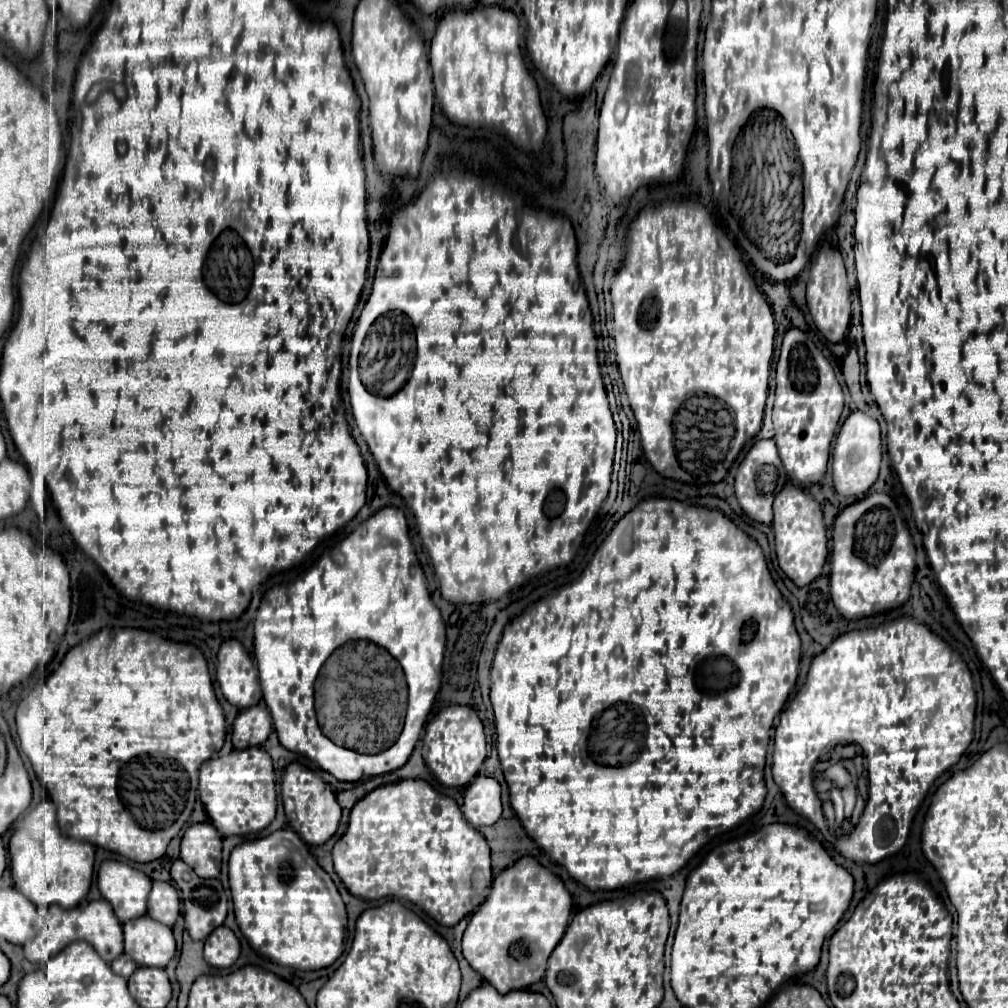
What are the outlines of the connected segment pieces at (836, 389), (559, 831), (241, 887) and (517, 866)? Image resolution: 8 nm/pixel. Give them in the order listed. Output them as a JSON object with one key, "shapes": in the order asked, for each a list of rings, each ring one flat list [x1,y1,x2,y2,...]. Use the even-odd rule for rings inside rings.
{"shapes":[[[799,328,787,330,777,362,777,390,773,404,775,444,789,478,797,486,819,482,827,470,831,440,843,410,843,390,829,360]],[[647,498,621,518,605,540,607,544,599,546,593,560,577,580,543,596,529,610,515,616,505,626,491,668,496,748,511,792,511,806,527,834,589,890,615,890,633,882,643,882,647,878,667,878,681,870,701,846,710,842,707,840,761,810,767,794,763,768,769,730,775,716,789,698,791,688,795,686,801,660,801,640,793,624,791,606,777,590,761,546,747,544,747,534,737,528,723,512,671,498],[625,534,631,538,629,552,625,546],[603,612,611,612,611,620,603,620],[739,628,743,628,743,636,755,636,755,640,747,640,749,644,743,644,743,640,739,640],[609,706,611,712,617,712,617,728,643,732,645,736,645,748,627,766,597,764,587,756,587,744,583,744,583,740,587,740,587,732,591,730,591,718,595,720,595,716,599,716,599,712,607,710]],[[289,826,265,838,247,840,235,846,229,856,229,886,237,924,249,944,263,956,271,956,273,962,297,970,319,970,331,966,341,956,347,926,345,904,331,876,319,866,309,852,309,846]],[[523,856,523,860,517,860,513,866,505,868,493,878,489,896,469,916,469,924,463,934,463,956,467,958,471,968,477,970,499,992,509,992,511,988,527,988,545,976,547,958,561,940,561,936,565,934,569,916,571,916,571,894,561,882,561,878,541,864,537,874,537,860,533,856]]]}

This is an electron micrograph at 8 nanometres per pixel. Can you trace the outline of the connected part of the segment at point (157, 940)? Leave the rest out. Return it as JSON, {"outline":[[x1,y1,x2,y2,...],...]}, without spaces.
{"outline":[[141,916,123,924,125,954,139,966,165,968,175,956,175,936,169,926]]}

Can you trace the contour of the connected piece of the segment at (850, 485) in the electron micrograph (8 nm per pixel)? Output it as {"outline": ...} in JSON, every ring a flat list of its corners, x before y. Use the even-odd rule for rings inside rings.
{"outline":[[853,410,841,424,833,448,833,486,841,496,863,498,877,480,881,466,881,430,879,422,861,410]]}

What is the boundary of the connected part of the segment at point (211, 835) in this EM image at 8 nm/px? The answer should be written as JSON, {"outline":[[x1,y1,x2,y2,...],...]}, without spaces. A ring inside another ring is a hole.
{"outline":[[191,824,181,840,181,860,203,878,217,878,221,872,221,840,213,824]]}

